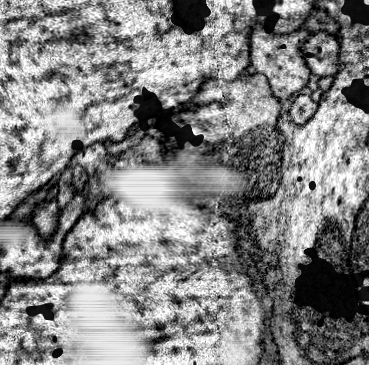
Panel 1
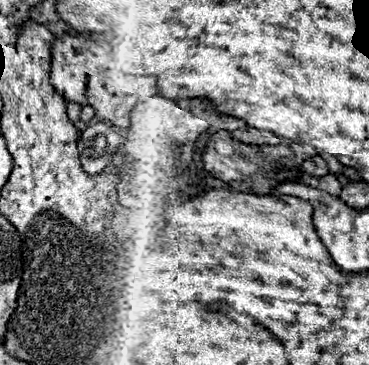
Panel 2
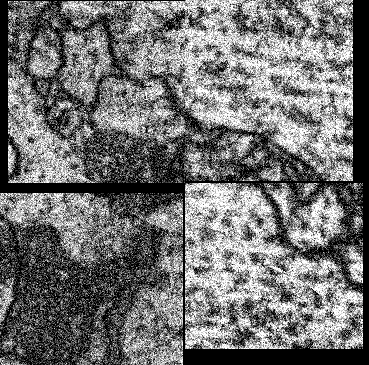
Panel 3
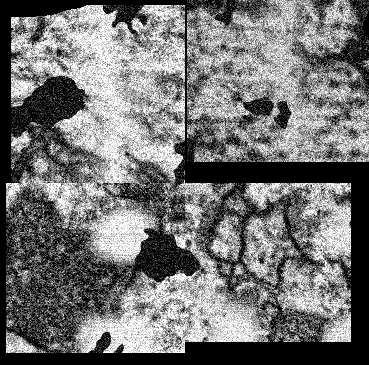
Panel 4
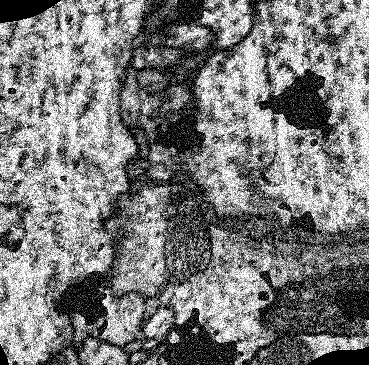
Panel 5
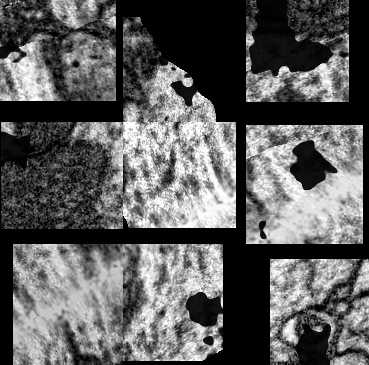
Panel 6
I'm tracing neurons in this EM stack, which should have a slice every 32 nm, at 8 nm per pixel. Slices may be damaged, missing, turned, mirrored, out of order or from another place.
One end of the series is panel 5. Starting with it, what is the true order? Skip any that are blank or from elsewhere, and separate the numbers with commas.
5, 1, 3, 4, 2, 6

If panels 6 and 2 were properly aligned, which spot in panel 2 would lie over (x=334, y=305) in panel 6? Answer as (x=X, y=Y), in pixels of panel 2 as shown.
(x=84, y=120)

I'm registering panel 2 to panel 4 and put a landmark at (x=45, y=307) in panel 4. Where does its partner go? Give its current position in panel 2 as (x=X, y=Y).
(x=57, y=336)

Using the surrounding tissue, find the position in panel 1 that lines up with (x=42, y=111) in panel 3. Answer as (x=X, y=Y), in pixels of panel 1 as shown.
(x=320, y=103)

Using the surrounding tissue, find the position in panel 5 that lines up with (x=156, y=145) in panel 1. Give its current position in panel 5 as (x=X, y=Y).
(x=155, y=178)

